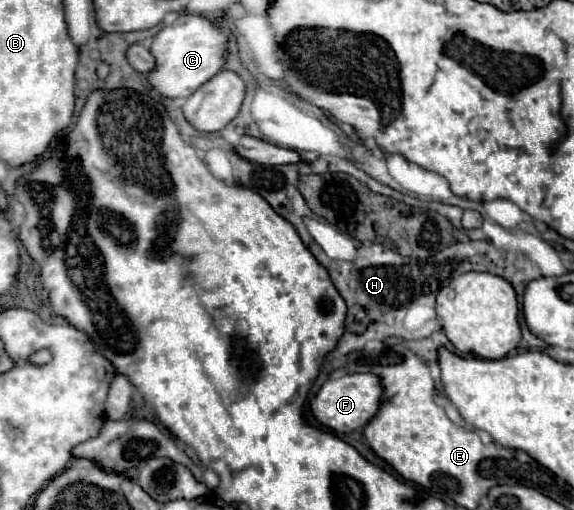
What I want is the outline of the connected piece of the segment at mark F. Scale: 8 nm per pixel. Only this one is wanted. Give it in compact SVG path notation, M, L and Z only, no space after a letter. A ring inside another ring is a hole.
M348 374L336 380L326 380L316 392L316 396L310 400L312 416L324 426L338 434L348 434L352 430L362 428L378 410L382 396L382 386L378 376L374 374Z

